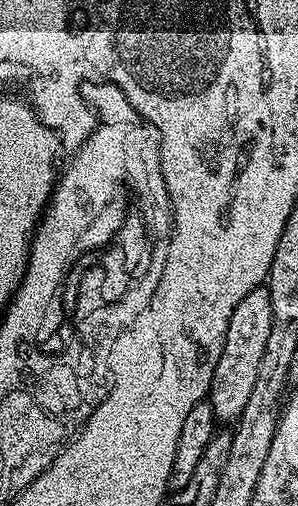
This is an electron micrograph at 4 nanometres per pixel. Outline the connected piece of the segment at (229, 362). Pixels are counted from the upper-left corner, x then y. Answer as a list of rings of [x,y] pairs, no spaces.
[[[253,286],[241,302],[233,310],[233,314],[227,317],[227,333],[225,334],[225,346],[219,349],[217,366],[211,371],[211,387],[209,389],[209,403],[215,412],[216,421],[234,422],[245,410],[249,397],[253,391],[253,385],[257,383],[257,370],[261,367],[261,354],[265,354],[265,342],[269,338],[269,326],[273,322],[273,306],[269,302],[269,290],[266,286]]]

